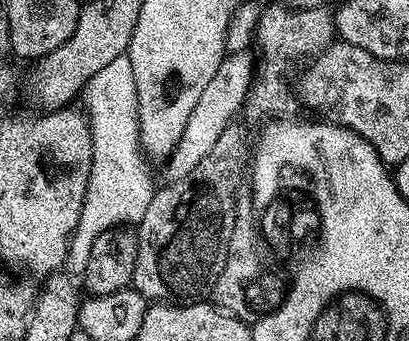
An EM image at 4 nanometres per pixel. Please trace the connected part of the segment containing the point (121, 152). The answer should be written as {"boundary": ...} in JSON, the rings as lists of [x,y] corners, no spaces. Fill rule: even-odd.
{"boundary":[[[129,55],[116,58],[88,81],[84,89],[84,111],[92,134],[92,170],[86,187],[84,210],[70,240],[65,271],[85,273],[92,258],[92,246],[104,230],[119,226],[137,226],[144,218],[156,191],[150,177],[147,157],[142,150],[136,78],[132,74]]]}

